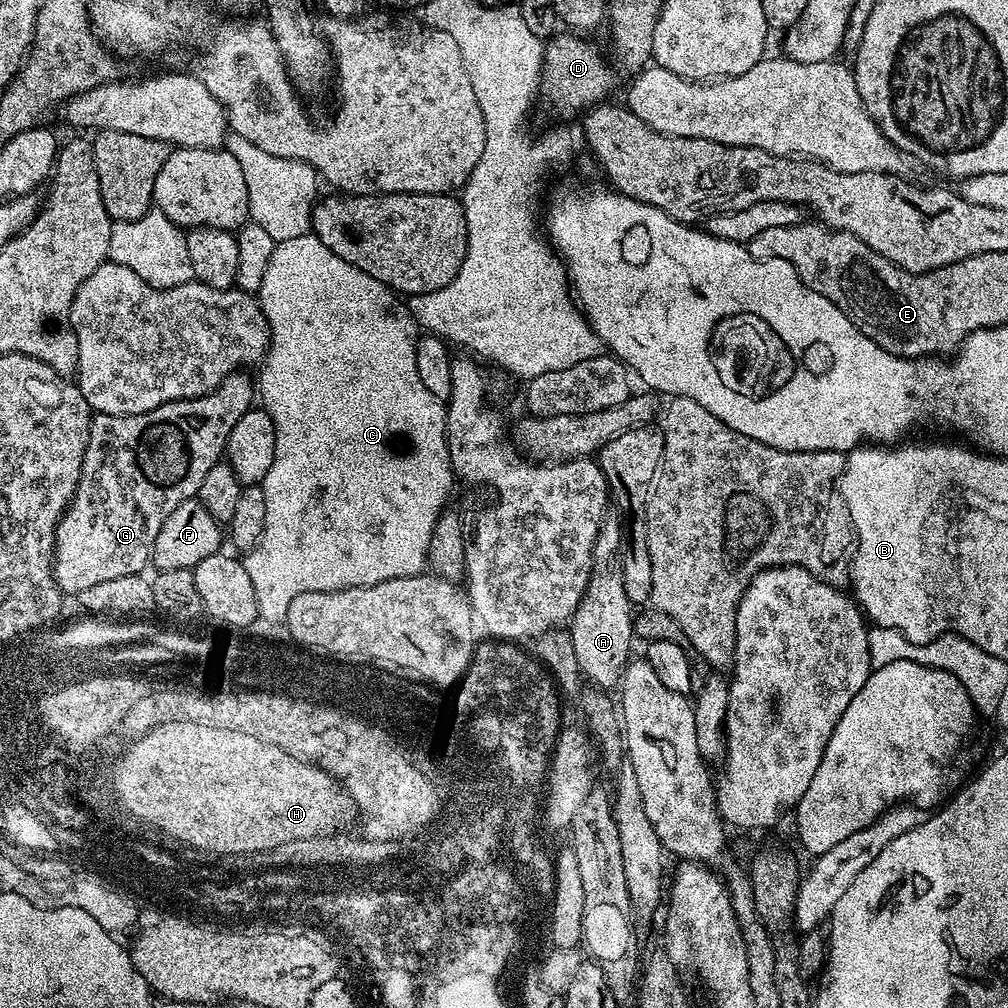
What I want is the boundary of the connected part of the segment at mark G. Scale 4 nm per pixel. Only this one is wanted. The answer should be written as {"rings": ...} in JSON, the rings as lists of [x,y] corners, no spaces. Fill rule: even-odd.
{"rings":[[[237,370],[232,372],[214,391],[199,396],[196,400],[166,402],[146,414],[138,414],[137,416],[93,415],[86,454],[82,458],[82,474],[78,478],[78,486],[72,496],[72,501],[68,504],[64,516],[56,527],[56,551],[54,553],[52,573],[56,576],[56,584],[61,593],[68,594],[68,592],[72,592],[72,594],[79,594],[90,586],[98,586],[98,582],[110,582],[110,578],[134,576],[143,573],[145,571],[144,567],[149,567],[152,558],[152,547],[158,538],[158,530],[162,530],[166,518],[170,518],[170,514],[174,514],[174,510],[178,510],[178,506],[182,506],[182,502],[193,499],[199,493],[202,481],[205,480],[210,466],[221,463],[222,457],[225,455],[230,430],[234,430],[234,426],[238,426],[242,414],[246,414],[254,406],[254,380],[252,376],[250,378],[244,372],[247,371]]]}

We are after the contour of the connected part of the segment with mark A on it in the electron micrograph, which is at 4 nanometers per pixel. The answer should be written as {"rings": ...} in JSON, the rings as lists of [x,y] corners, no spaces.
{"rings":[[[605,515],[594,542],[592,573],[570,621],[580,676],[592,686],[615,685],[623,673],[624,665],[630,660],[628,643],[634,640],[634,606],[630,598],[626,598],[626,590],[622,587],[621,551],[622,521],[619,515]]]}

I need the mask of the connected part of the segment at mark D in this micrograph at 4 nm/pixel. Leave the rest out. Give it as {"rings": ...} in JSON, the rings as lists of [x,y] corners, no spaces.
{"rings":[[[556,34],[544,44],[544,60],[540,66],[541,97],[548,96],[548,104],[560,116],[572,116],[601,103],[616,84],[616,72],[604,61],[604,56],[580,34]]]}

